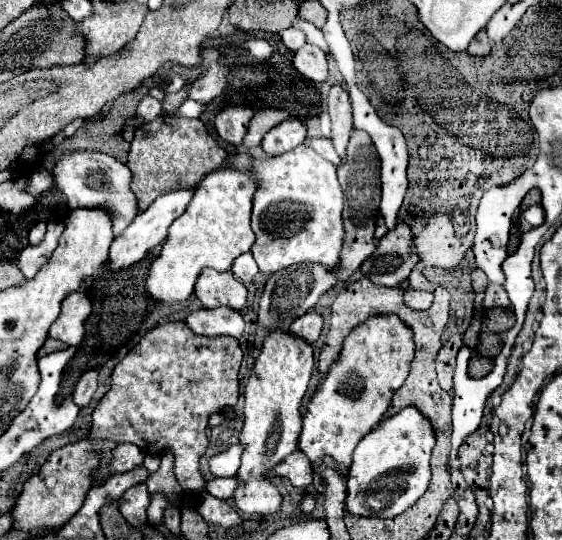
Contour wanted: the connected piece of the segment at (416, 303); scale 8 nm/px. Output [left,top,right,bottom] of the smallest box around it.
[403,289,433,309]

